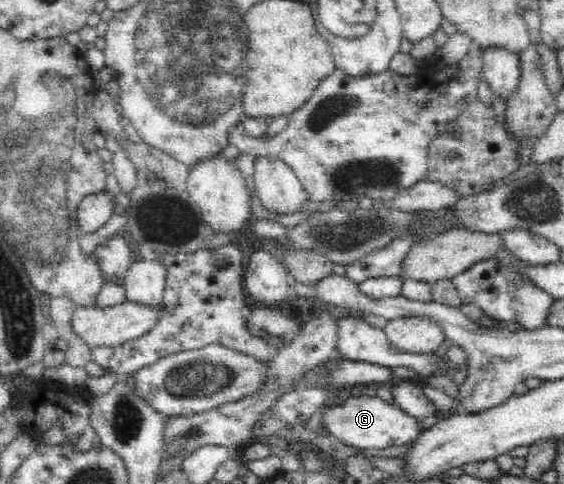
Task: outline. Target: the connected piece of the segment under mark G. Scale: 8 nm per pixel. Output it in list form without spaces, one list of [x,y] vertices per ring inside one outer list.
[[[377,396],[349,397],[342,404],[331,406],[321,416],[322,428],[327,434],[333,434],[343,444],[355,449],[367,450],[405,446],[415,441],[420,432],[420,423],[409,416],[399,405],[386,403]]]

